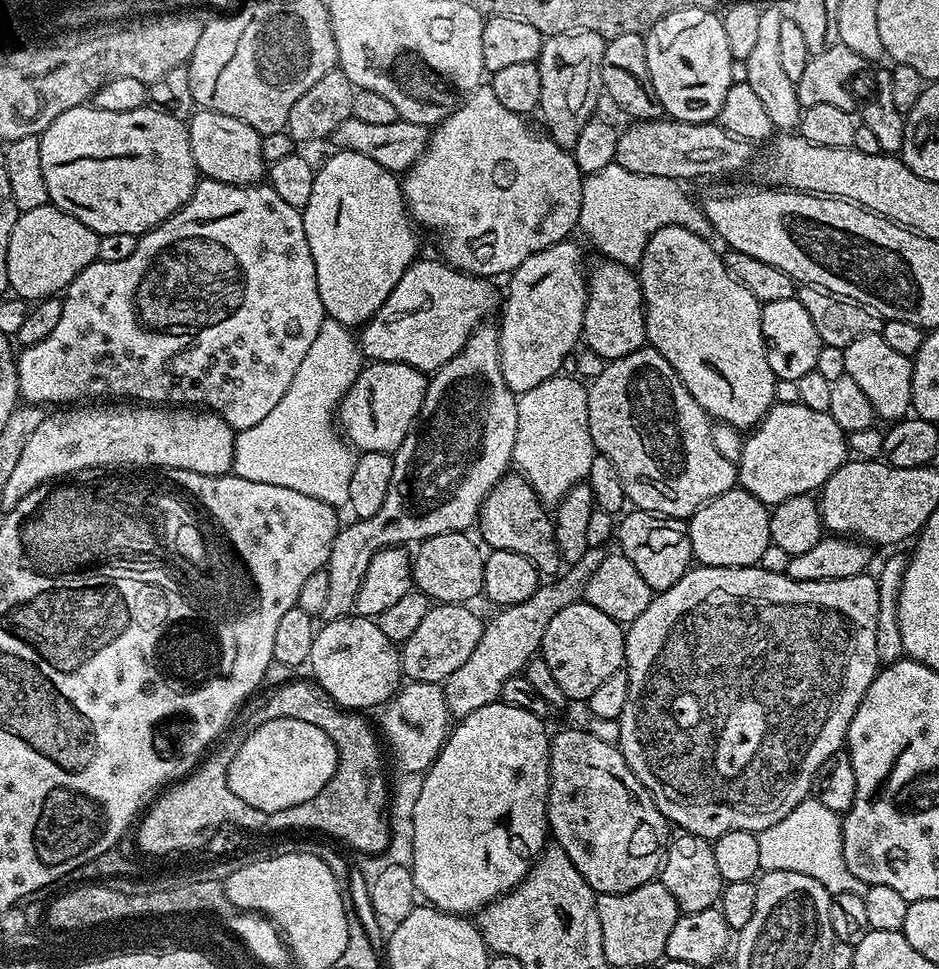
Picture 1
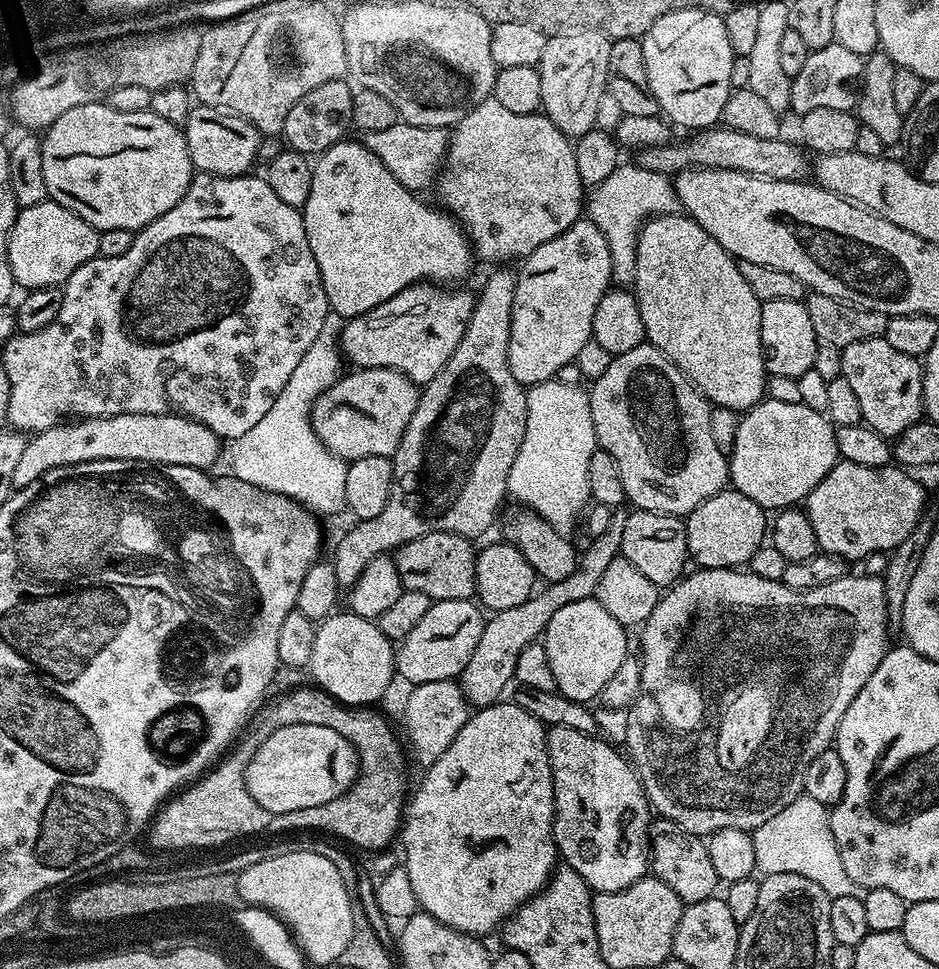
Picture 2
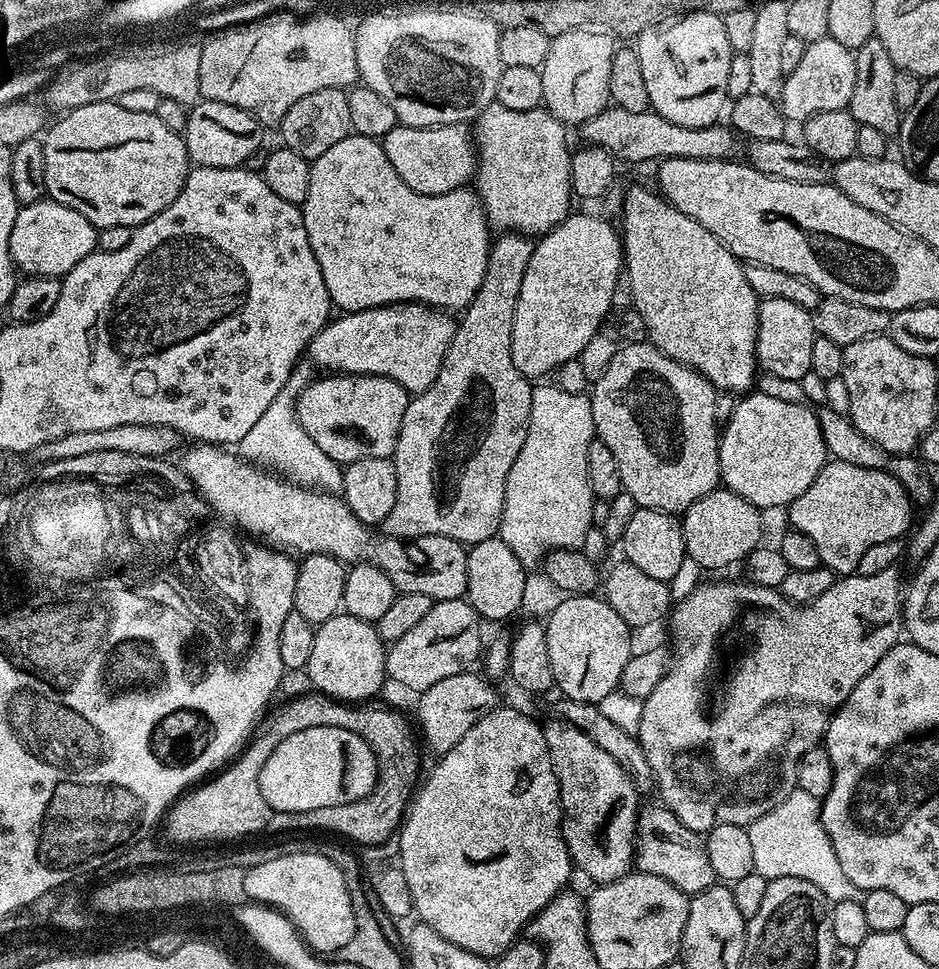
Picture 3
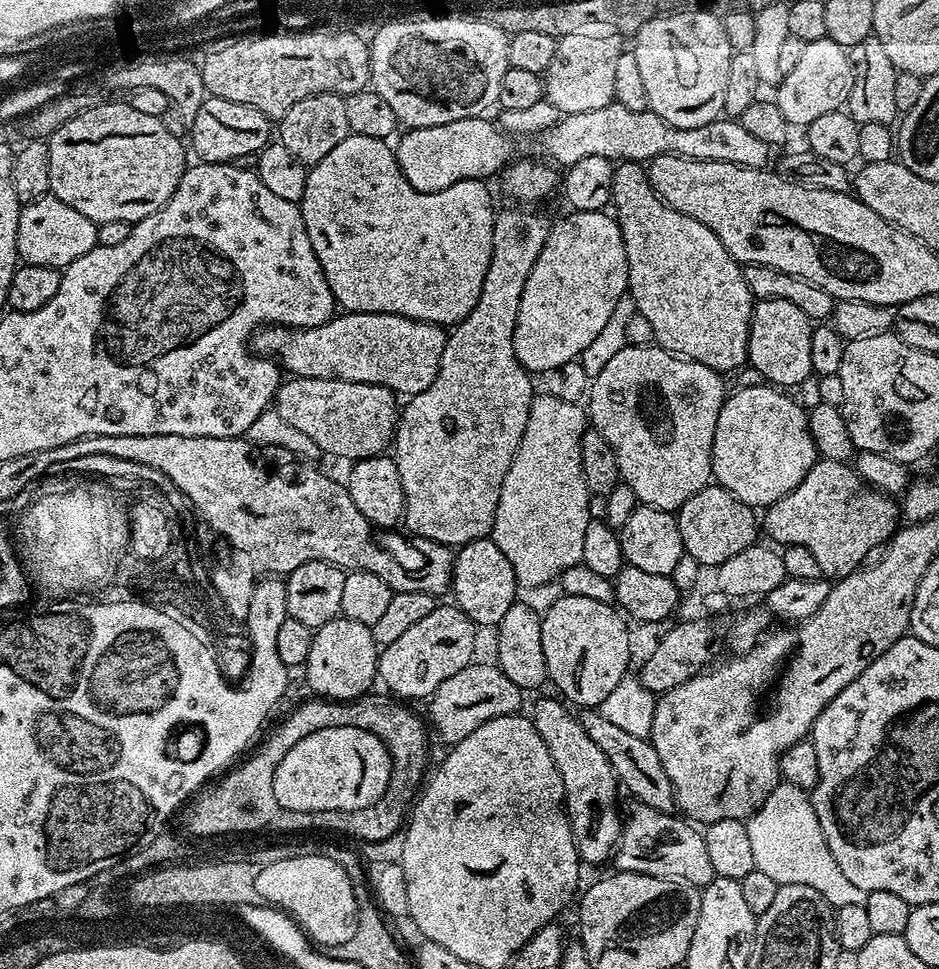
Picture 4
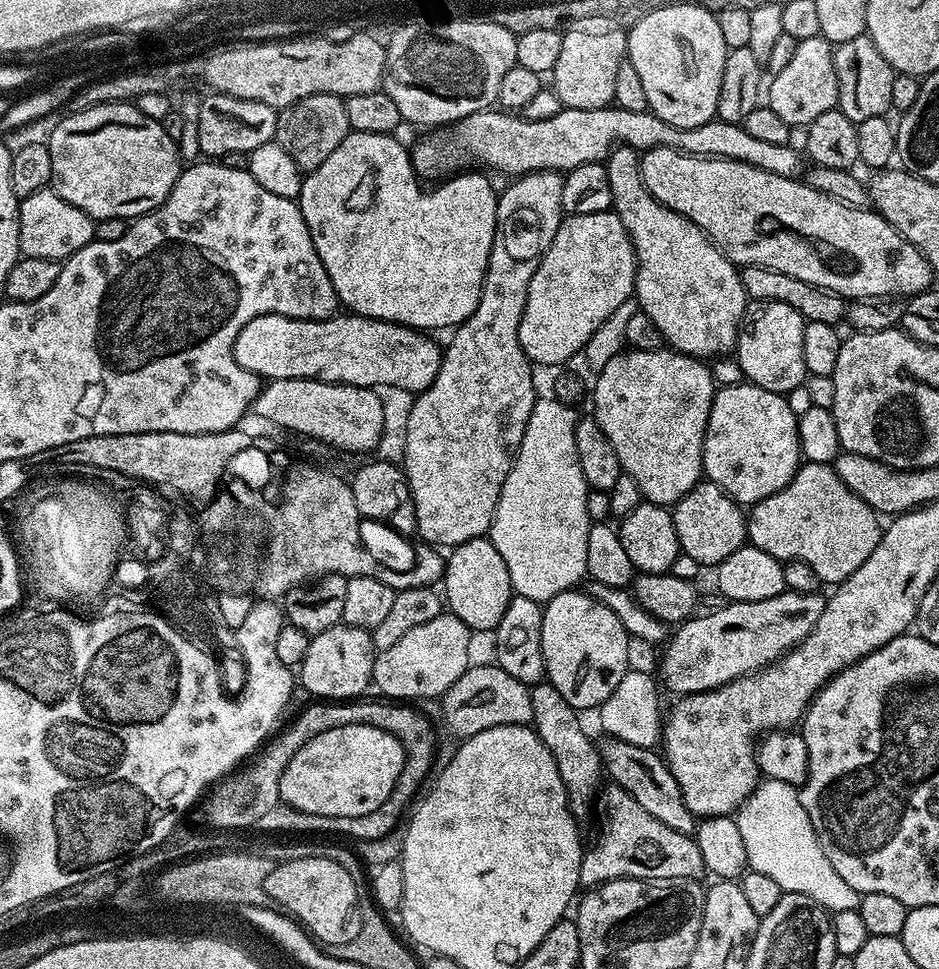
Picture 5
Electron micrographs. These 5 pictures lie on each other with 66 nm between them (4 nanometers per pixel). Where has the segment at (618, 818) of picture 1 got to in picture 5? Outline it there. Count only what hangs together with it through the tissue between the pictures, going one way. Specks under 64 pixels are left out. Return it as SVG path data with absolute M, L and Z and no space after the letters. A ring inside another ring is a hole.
M547 682L531 685L532 694L532 722L531 727L536 729L536 733L542 738L542 742L546 746L546 750L550 750L550 754L554 758L554 762L558 766L558 772L562 774L562 782L566 786L566 794L568 795L568 805L572 807L572 815L577 818L583 818L588 811L593 811L594 801L597 799L598 793L602 788L602 761L601 749L592 745L592 740L586 733L580 729L580 720L577 709L570 706L570 702L566 702L566 698L562 698L562 694L558 694L558 690L554 690L554 686Z

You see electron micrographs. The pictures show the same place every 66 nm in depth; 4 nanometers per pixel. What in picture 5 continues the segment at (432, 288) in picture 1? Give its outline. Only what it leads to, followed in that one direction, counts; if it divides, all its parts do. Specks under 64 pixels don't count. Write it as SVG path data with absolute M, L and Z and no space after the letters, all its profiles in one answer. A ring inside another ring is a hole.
M262 314L242 326L232 353L238 366L265 381L324 380L328 384L349 384L377 390L384 386L396 386L419 394L432 385L440 369L441 345L436 345L428 336L431 335L409 328L406 324L371 320L368 316L355 314L337 314L327 320L299 320L278 314Z

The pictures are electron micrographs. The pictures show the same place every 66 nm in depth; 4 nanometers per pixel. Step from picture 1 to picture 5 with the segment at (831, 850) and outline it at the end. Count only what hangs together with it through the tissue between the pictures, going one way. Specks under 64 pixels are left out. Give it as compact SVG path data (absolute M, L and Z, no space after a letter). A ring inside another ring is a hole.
M765 779L753 792L752 797L740 807L739 812L735 813L734 818L738 822L742 842L746 842L749 869L774 878L774 882L778 882L781 893L806 894L814 898L814 902L818 902L818 906L822 906L830 914L859 909L861 893L856 892L854 886L847 884L839 876L838 870L834 870L834 866L830 866L830 858L826 858L818 834L810 822L810 814L806 814L802 806L797 785Z

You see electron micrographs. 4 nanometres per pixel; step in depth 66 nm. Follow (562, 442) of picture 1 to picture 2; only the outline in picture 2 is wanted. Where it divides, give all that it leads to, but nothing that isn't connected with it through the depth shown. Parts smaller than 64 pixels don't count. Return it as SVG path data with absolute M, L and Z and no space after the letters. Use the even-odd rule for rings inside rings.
M557 378L547 380L541 384L531 385L527 389L528 397L526 398L526 434L522 434L522 446L518 446L518 458L514 458L514 466L510 466L510 478L508 479L508 496L516 499L517 505L525 508L531 508L532 511L550 524L555 532L571 533L571 528L575 526L576 519L581 519L582 513L590 504L590 457L595 454L598 447L596 435L594 434L594 418L590 414L590 398L588 392L580 384L567 385Z

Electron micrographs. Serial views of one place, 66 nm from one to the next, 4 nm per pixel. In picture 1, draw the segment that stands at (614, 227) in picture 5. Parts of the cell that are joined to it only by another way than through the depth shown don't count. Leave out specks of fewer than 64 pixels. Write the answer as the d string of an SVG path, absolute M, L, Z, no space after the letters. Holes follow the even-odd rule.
M569 238L551 244L546 250L538 250L538 254L530 254L530 258L526 258L526 262L522 262L522 266L518 266L507 277L508 280L508 301L503 301L502 312L504 308L504 317L498 323L498 331L500 333L500 365L502 366L502 378L506 380L506 386L514 393L525 392L526 390L534 390L534 386L539 386L541 382L546 382L551 376L557 375L561 371L563 362L567 355L577 351L576 343L579 345L583 337L583 315L586 314L586 306L588 302L588 281L586 272L580 269L580 263L583 262L584 256L580 253L580 248L575 244L575 239Z

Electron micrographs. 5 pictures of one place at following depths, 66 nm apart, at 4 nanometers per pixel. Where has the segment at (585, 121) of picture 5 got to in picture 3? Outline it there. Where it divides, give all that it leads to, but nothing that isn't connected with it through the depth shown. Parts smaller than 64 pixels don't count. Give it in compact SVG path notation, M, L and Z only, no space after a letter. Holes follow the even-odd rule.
M615 106L602 109L594 118L579 125L578 132L585 136L587 143L594 148L604 148L616 157L617 161L628 164L644 164L647 160L653 162L669 160L670 158L698 158L699 160L730 160L737 154L736 151L742 143L741 137L727 123L717 122L705 128L687 128L670 122L670 118L662 118L662 114L651 110L639 112L638 110L622 110ZM397 123L390 134L382 137L386 158L398 170L398 178L418 194L437 196L463 188L476 175L478 149L467 123L443 124L433 128L415 128Z

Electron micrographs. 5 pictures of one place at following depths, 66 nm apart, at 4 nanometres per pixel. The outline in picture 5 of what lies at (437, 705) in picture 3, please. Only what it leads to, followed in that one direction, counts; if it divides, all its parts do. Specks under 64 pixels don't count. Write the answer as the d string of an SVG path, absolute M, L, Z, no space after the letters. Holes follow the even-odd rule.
M495 662L466 669L462 678L458 678L458 682L454 682L454 686L450 686L450 690L444 693L442 703L444 703L444 720L448 723L449 730L457 732L457 737L460 738L473 736L482 730L490 730L499 724L531 725L532 722L532 694L529 685L518 682L518 678L506 674L506 670L502 670Z

